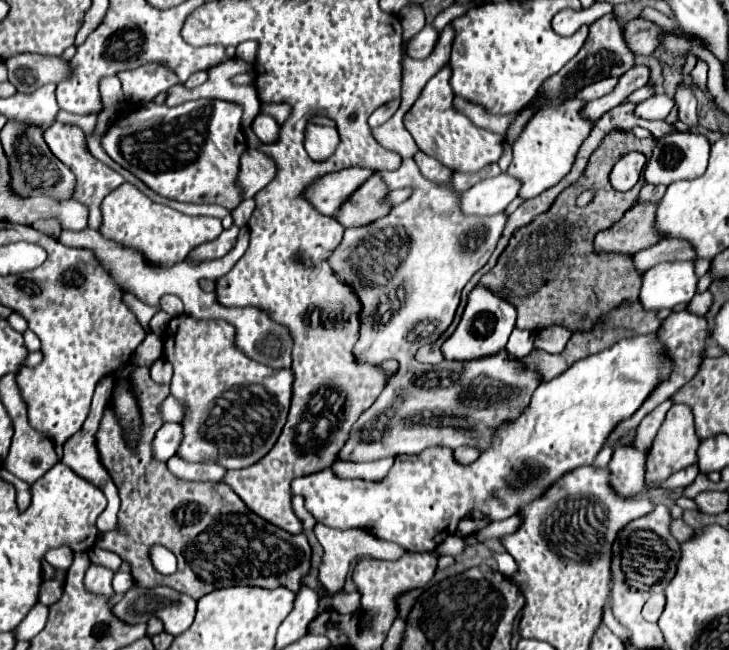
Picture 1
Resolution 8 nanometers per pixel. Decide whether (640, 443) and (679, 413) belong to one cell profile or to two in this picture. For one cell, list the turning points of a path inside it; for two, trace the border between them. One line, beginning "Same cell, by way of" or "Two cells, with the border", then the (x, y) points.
Two cells, with the border (646, 454), (651, 448), (652, 442), (662, 422), (665, 420), (667, 412), (675, 403)

